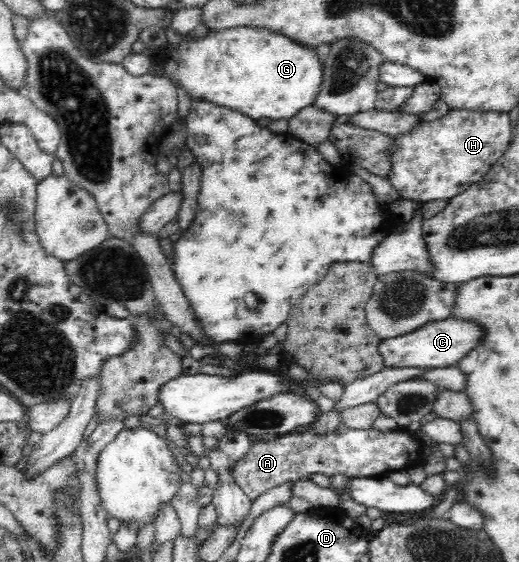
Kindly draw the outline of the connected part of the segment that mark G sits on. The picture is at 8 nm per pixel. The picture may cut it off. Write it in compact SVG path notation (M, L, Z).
M234 27L231 29L208 30L206 36L192 38L182 35L177 45L168 42L155 49L151 55L152 65L162 69L162 75L174 86L181 87L191 99L202 99L228 110L236 110L252 120L269 118L272 121L290 119L300 108L310 105L318 96L322 84L322 65L316 51L286 38L286 35L265 28Z

